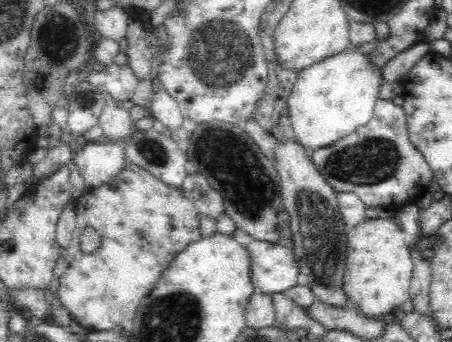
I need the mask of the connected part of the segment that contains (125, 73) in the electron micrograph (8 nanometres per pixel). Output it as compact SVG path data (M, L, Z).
M111 62L102 71L91 76L91 85L101 94L109 94L117 100L131 100L140 78L129 62L117 65Z

